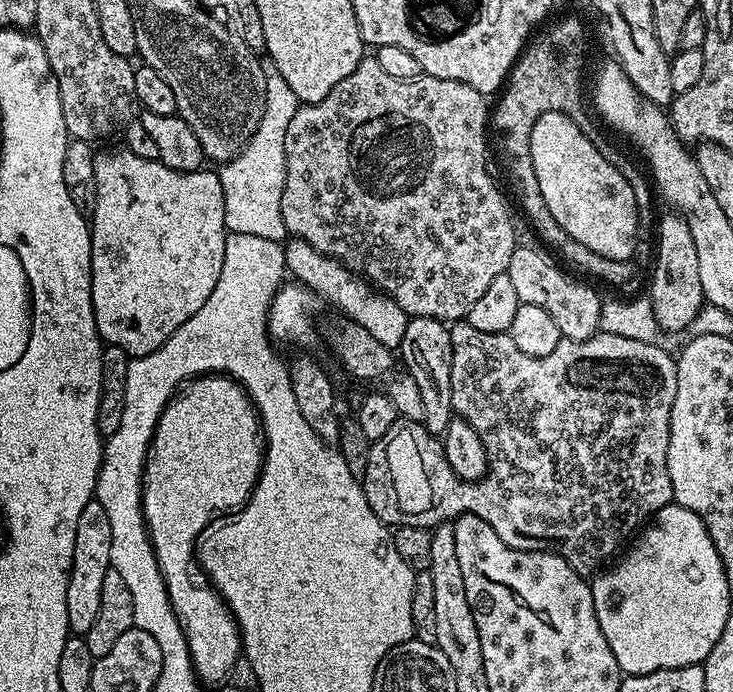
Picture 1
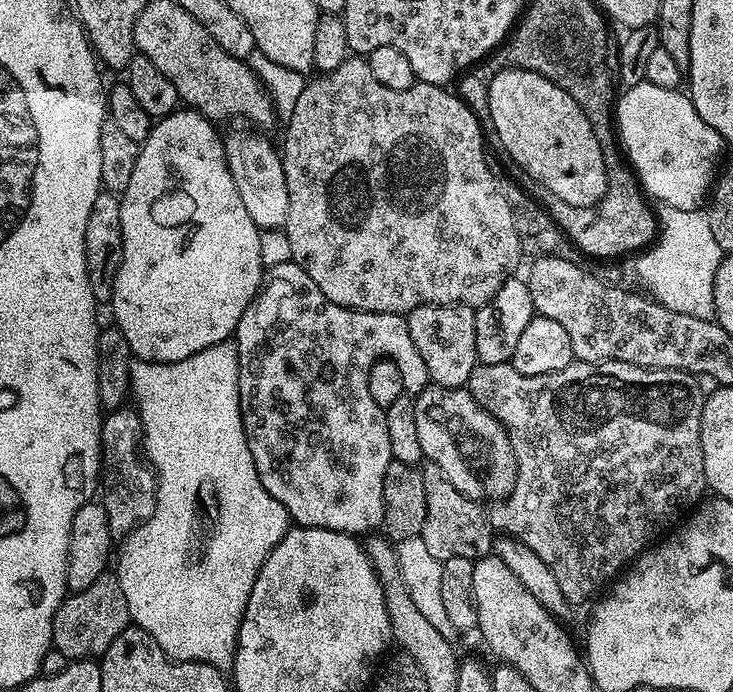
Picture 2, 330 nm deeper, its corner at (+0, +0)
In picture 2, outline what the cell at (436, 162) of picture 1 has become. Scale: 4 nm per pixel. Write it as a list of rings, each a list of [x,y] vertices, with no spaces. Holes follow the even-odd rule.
[[[356,54],[349,55],[348,59],[342,62],[342,66],[338,66],[338,70],[317,75],[315,78],[317,80],[313,84],[312,81],[305,83],[302,95],[298,98],[294,110],[287,116],[286,124],[288,124],[288,129],[284,132],[284,148],[282,144],[286,190],[290,194],[290,214],[286,216],[286,222],[282,230],[288,236],[288,241],[290,242],[291,263],[298,265],[302,270],[306,270],[306,274],[310,274],[310,278],[314,278],[314,286],[318,286],[318,290],[322,290],[322,294],[326,294],[326,298],[330,302],[334,302],[343,308],[357,308],[360,312],[399,312],[407,314],[423,304],[470,304],[481,306],[490,302],[495,294],[498,293],[499,288],[514,276],[517,271],[515,268],[519,266],[520,260],[522,261],[522,253],[519,248],[517,231],[514,230],[513,215],[510,214],[509,203],[506,202],[505,195],[499,189],[501,181],[490,172],[490,167],[487,166],[489,153],[484,150],[484,148],[486,149],[484,131],[481,130],[480,121],[468,109],[467,104],[460,99],[455,91],[439,84],[422,84],[418,82],[414,86],[410,86],[410,90],[390,90],[390,86],[382,86],[382,82],[378,82],[378,78],[374,78],[374,74],[370,74],[367,59],[361,58]]]

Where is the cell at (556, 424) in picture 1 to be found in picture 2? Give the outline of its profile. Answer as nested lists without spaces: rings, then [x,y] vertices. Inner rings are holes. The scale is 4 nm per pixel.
[[[607,360],[601,364],[574,362],[566,366],[566,370],[558,370],[554,374],[531,376],[530,374],[518,374],[518,370],[514,370],[510,362],[498,365],[477,363],[476,369],[472,371],[470,391],[478,402],[478,406],[485,408],[508,432],[510,446],[514,450],[516,459],[516,484],[512,487],[510,495],[503,502],[495,505],[495,527],[501,533],[512,536],[515,540],[521,540],[534,554],[538,554],[538,558],[542,558],[542,562],[546,562],[546,566],[550,566],[550,570],[554,570],[554,578],[558,578],[558,586],[562,589],[562,594],[568,600],[569,605],[576,606],[583,600],[590,599],[604,583],[607,585],[621,569],[631,565],[632,561],[653,541],[663,537],[669,531],[667,528],[680,515],[683,517],[689,510],[695,509],[705,495],[703,492],[706,492],[706,485],[702,466],[702,446],[700,445],[705,393],[693,373],[679,372],[669,368],[643,368],[637,364]]]

